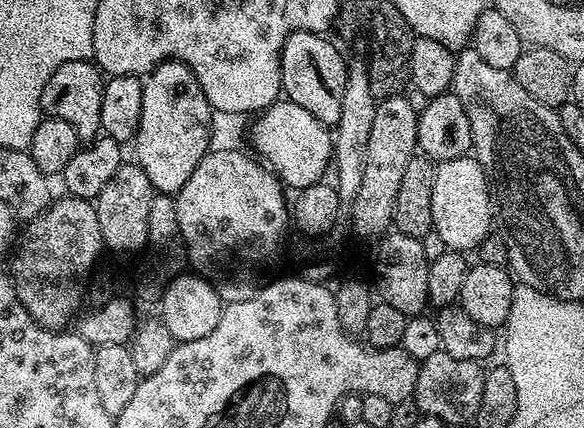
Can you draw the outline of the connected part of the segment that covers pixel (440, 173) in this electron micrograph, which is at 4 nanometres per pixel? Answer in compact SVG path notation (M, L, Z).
M474 157L444 159L436 166L433 181L433 229L448 249L474 252L493 231L493 195L483 164Z

